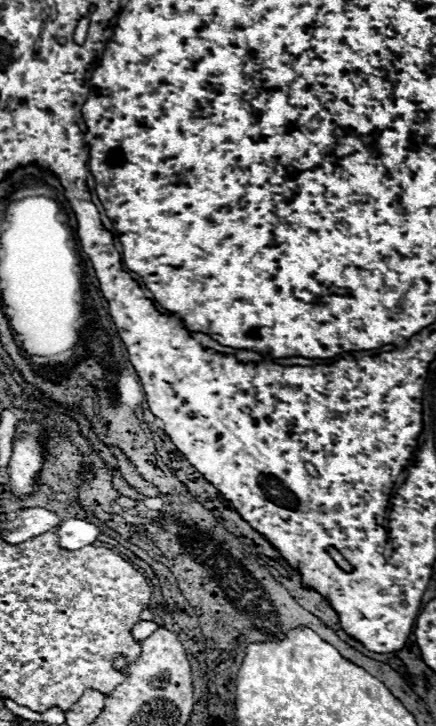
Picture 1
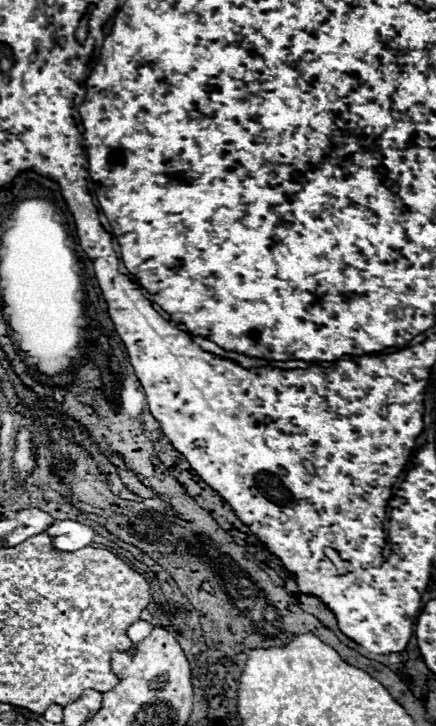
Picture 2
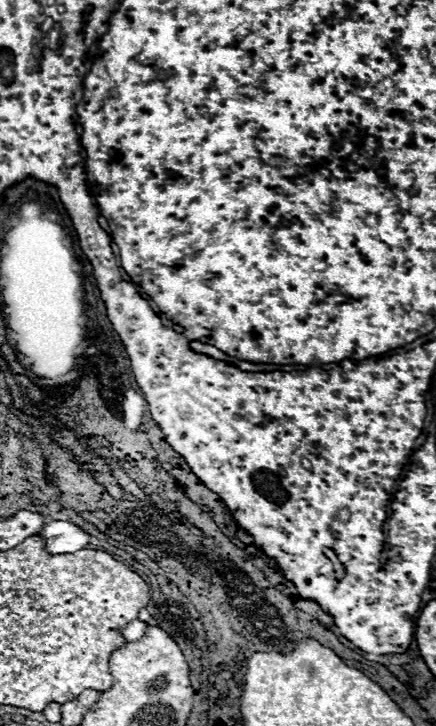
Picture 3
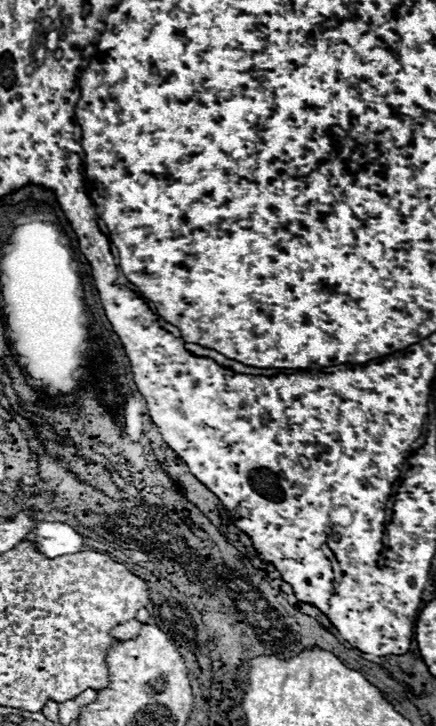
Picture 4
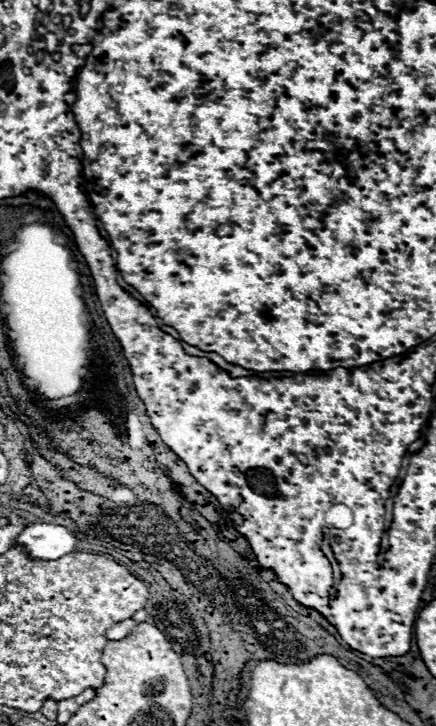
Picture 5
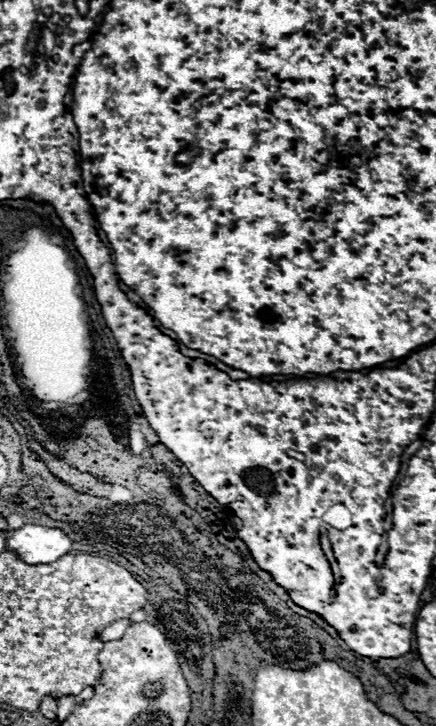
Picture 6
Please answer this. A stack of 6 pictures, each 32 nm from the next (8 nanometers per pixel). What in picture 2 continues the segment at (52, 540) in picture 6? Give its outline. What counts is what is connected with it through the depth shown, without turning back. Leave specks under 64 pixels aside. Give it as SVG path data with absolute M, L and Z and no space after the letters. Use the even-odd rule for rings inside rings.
M60 520L46 532L52 532L54 548L64 550L64 552L80 550L80 548L92 544L92 540L96 536L92 526L86 526L86 524L74 522L74 520Z

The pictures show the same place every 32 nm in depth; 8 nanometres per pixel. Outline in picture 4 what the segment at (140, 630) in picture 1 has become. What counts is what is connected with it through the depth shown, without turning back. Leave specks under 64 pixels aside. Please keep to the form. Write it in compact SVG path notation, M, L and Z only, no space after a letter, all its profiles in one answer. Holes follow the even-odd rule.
M130 620L130 622L114 628L112 636L120 638L120 640L130 640L130 638L136 638L140 634L140 628L142 628L142 624L138 620Z

